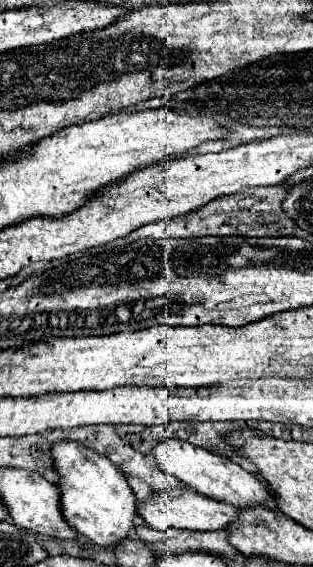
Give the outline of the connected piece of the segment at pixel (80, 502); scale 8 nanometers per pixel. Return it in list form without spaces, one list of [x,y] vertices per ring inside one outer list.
[[[70,440],[52,444],[50,458],[58,476],[56,486],[60,490],[62,516],[70,528],[78,530],[78,534],[86,536],[90,542],[106,548],[130,536],[134,530],[132,518],[136,516],[136,498],[124,474],[110,460],[92,452],[88,446],[82,446],[82,442]]]

